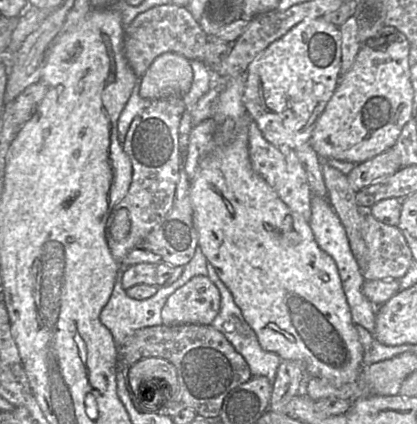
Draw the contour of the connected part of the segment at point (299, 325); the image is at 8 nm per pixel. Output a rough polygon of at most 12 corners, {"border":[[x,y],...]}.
{"border":[[251,167],[190,180],[198,246],[261,348],[335,386],[364,349],[337,266]]}

